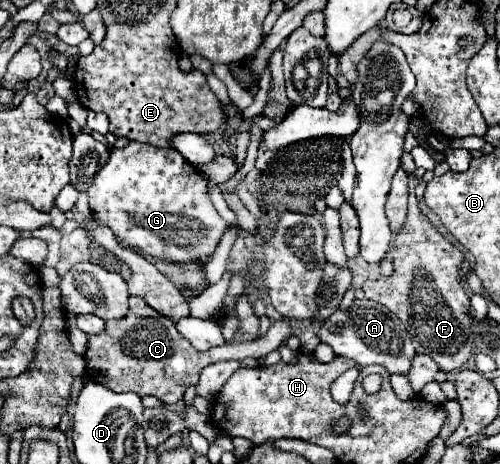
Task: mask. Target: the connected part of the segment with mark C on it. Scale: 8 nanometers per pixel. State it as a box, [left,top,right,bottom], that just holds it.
[86,320,290,404]

